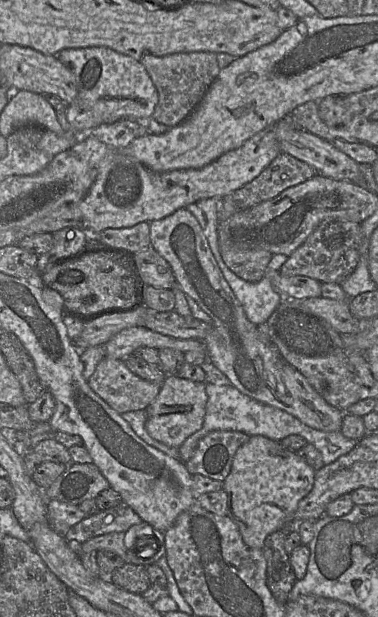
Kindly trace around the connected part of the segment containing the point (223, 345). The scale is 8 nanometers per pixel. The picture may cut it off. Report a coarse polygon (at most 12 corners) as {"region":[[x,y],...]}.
{"region":[[196,217],[149,224],[151,247],[212,320],[208,359],[244,395],[314,429],[344,411],[261,339]]}

